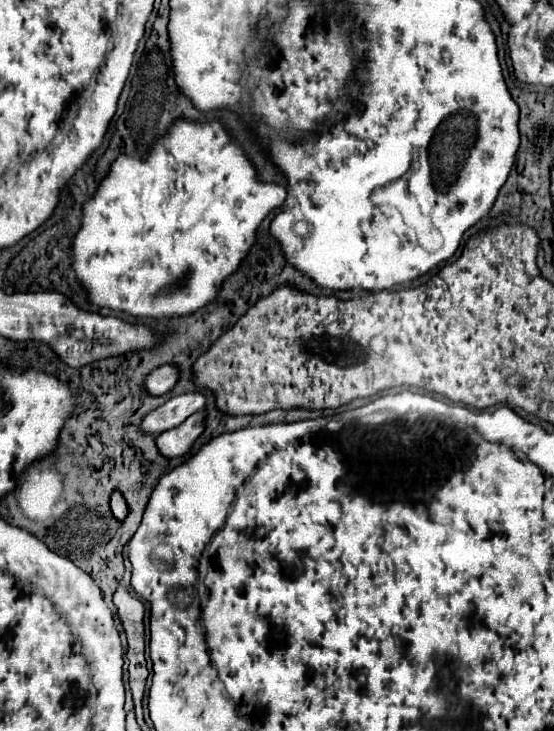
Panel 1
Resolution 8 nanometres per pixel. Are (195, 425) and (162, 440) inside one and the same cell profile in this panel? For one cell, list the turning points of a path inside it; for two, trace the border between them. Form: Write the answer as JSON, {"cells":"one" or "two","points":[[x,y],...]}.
{"cells":"one","points":[[181,441]]}

